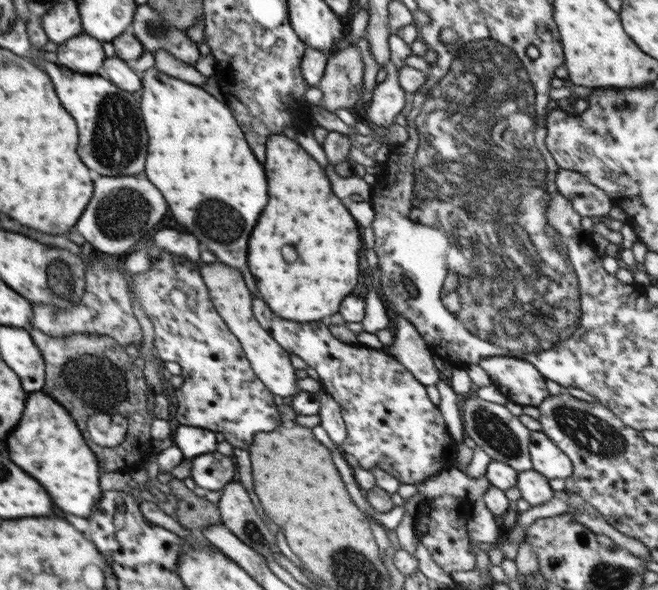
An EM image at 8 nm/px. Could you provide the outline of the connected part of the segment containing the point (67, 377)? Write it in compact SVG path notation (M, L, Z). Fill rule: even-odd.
M37 328L29 329L29 333L46 364L47 377L42 392L54 397L59 404L62 400L62 404L78 416L78 424L82 424L81 432L89 432L88 416L92 414L121 414L128 421L127 438L114 448L94 443L90 435L85 438L86 444L98 456L103 473L139 467L152 453L151 442L154 438L151 436L151 424L155 419L156 395L145 380L143 368L134 364L124 345L110 336L82 333L55 337Z

